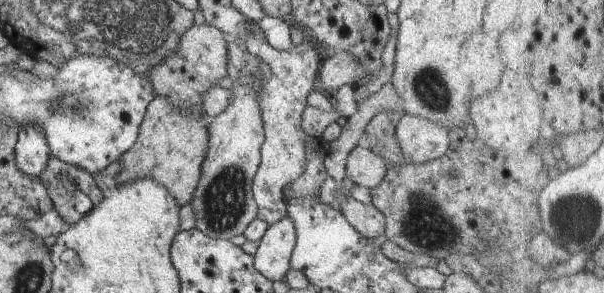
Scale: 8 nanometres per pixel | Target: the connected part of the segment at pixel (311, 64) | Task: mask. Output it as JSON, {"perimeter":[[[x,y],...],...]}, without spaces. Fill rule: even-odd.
{"perimeter":[[[251,24],[256,28],[251,31],[246,39],[246,48],[249,53],[253,53],[259,59],[263,60],[271,67],[272,76],[265,82],[258,94],[258,103],[260,106],[262,121],[264,122],[264,143],[260,150],[260,163],[252,182],[252,191],[254,192],[255,202],[258,204],[258,217],[268,224],[276,223],[281,220],[286,212],[287,199],[284,197],[284,187],[289,182],[296,181],[303,173],[306,167],[306,143],[308,136],[301,129],[301,114],[307,104],[307,96],[313,88],[317,88],[317,78],[319,69],[319,55],[315,48],[301,51],[296,50],[277,50],[273,48],[264,37],[257,25]]]}

